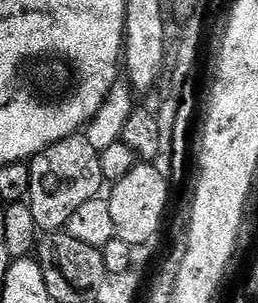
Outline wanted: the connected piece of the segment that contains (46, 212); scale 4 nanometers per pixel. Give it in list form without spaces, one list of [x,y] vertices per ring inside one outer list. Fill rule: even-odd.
[[[81,135],[68,137],[45,148],[30,158],[28,166],[31,181],[27,204],[31,207],[37,229],[44,234],[60,232],[68,226],[76,208],[96,200],[105,187],[100,152]]]

